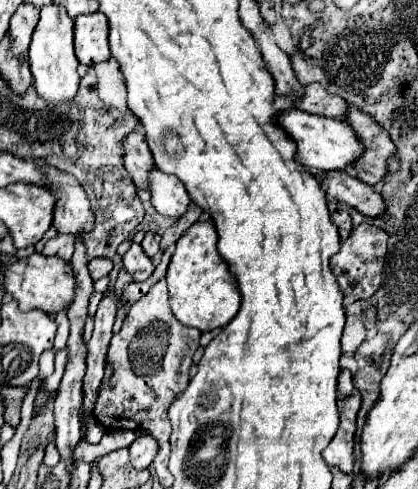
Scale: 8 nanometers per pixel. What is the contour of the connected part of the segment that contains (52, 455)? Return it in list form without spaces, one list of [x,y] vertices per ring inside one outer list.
[[[55,440],[50,442],[45,449],[43,463],[53,467],[60,461],[60,454],[57,451]]]

